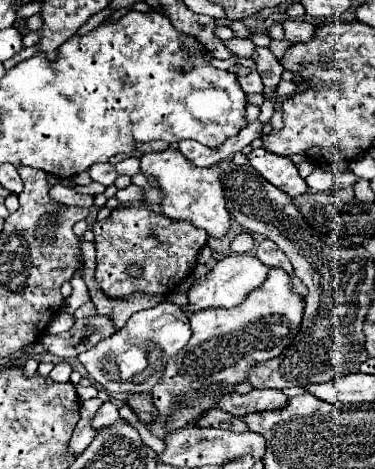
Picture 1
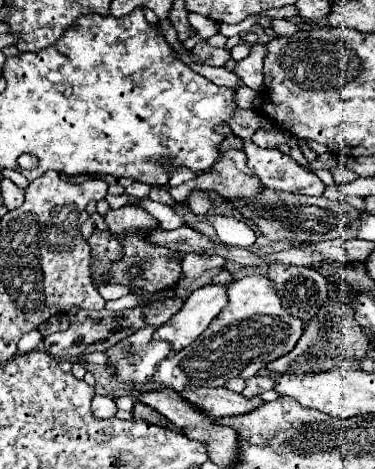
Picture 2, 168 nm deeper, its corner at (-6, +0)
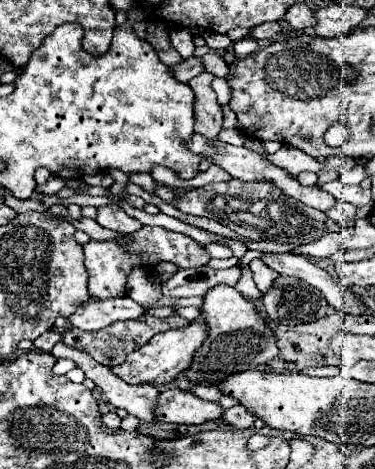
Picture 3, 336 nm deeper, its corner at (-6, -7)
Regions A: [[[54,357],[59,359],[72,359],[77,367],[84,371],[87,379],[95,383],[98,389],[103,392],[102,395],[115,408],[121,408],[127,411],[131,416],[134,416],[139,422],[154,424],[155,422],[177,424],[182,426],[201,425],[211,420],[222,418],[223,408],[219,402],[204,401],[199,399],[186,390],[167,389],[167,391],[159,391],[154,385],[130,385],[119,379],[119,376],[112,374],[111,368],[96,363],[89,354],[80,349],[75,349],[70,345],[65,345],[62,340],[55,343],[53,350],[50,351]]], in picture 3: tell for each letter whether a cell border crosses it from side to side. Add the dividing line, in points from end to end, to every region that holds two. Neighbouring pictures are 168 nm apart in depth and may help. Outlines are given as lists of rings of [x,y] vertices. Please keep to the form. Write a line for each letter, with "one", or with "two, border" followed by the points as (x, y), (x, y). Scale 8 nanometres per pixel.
A: two, border (160, 392), (151, 408), (156, 421)

